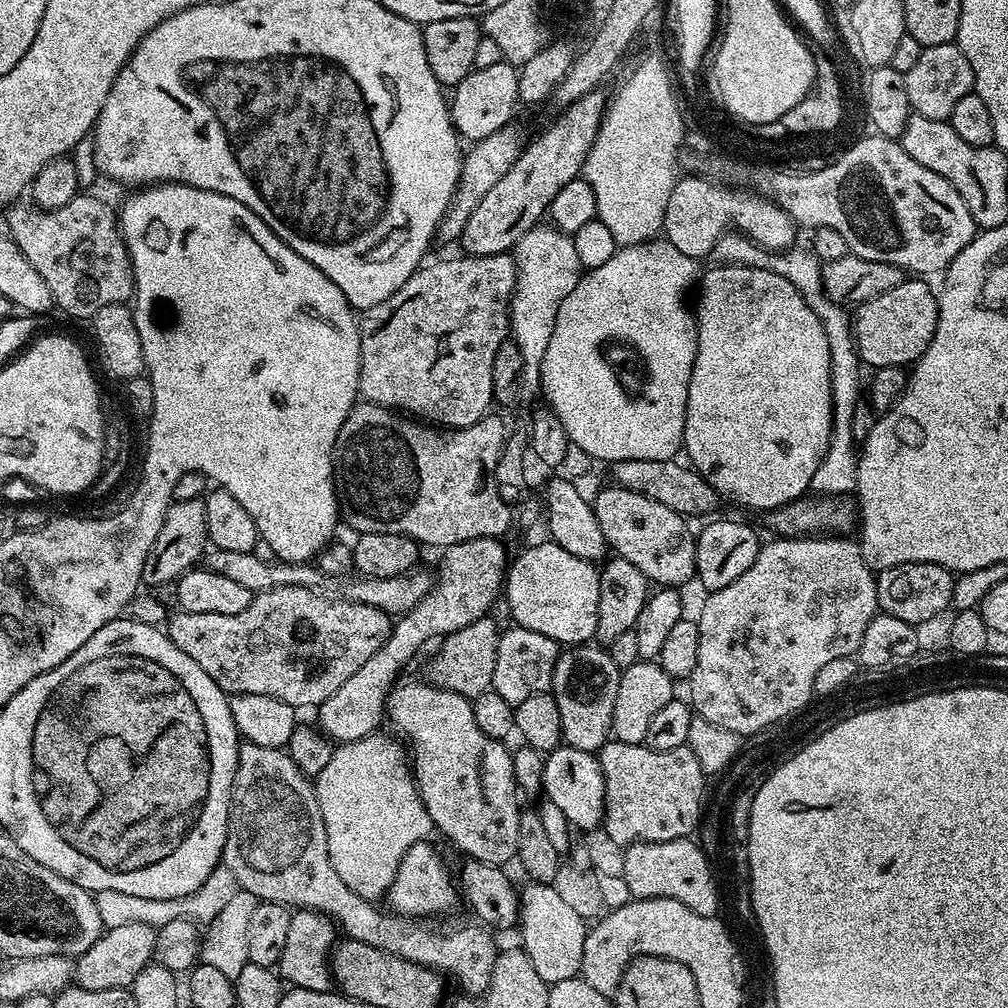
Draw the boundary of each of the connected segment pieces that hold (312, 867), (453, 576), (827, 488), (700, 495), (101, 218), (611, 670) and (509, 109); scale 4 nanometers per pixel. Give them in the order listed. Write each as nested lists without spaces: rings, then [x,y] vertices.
[[[244,742],[240,745],[240,753],[238,754],[238,766],[234,774],[234,786],[232,787],[232,801],[230,802],[230,810],[228,811],[228,829],[226,830],[226,842],[224,843],[224,854],[222,864],[229,868],[237,879],[239,887],[243,891],[248,892],[251,896],[255,896],[257,901],[278,902],[286,904],[293,910],[308,909],[314,912],[321,912],[331,916],[333,921],[341,928],[341,931],[351,940],[366,942],[367,945],[374,946],[376,949],[386,950],[394,953],[396,956],[406,958],[410,962],[418,962],[424,964],[427,968],[434,968],[441,974],[447,974],[449,977],[456,976],[456,980],[465,988],[467,995],[472,998],[480,998],[488,991],[491,982],[491,972],[494,970],[495,960],[497,958],[498,946],[496,946],[493,938],[490,936],[491,931],[483,925],[471,922],[472,924],[464,924],[462,922],[454,922],[446,926],[432,926],[430,922],[422,921],[413,917],[399,917],[395,914],[382,914],[376,906],[369,900],[362,899],[357,892],[354,892],[344,884],[340,876],[336,874],[334,866],[331,864],[329,856],[326,826],[323,824],[322,810],[318,806],[318,798],[313,781],[309,777],[302,774],[302,770],[298,770],[298,766],[294,766],[294,762],[288,757],[284,748],[267,748],[266,746],[254,746],[253,744]]]
[[[491,536],[490,538],[474,538],[466,542],[458,542],[454,546],[443,549],[441,556],[444,557],[440,560],[440,576],[438,572],[438,579],[433,583],[431,590],[424,595],[422,602],[418,602],[418,606],[403,613],[393,623],[388,641],[377,652],[370,654],[368,661],[347,682],[342,682],[342,686],[338,686],[338,690],[334,690],[334,694],[330,694],[330,698],[326,698],[326,702],[322,702],[317,707],[317,725],[329,740],[341,745],[353,743],[355,740],[364,739],[375,733],[380,728],[380,720],[382,724],[385,719],[388,696],[401,679],[400,671],[419,654],[420,644],[434,639],[435,636],[437,638],[449,636],[452,632],[470,626],[470,622],[478,622],[483,616],[487,616],[493,611],[492,603],[498,598],[501,599],[510,563],[510,555],[508,556],[507,550],[504,549],[504,542],[503,539]]]
[[[726,234],[716,244],[716,252],[719,259],[726,264],[745,264],[751,268],[768,268],[774,274],[780,274],[782,278],[786,278],[786,282],[790,282],[790,286],[794,286],[794,290],[798,290],[798,294],[802,294],[802,298],[806,302],[806,306],[810,306],[810,310],[814,310],[814,314],[818,318],[818,322],[822,322],[822,330],[828,339],[830,346],[830,398],[832,399],[832,429],[830,430],[830,438],[828,439],[828,449],[822,458],[822,462],[818,466],[818,470],[814,470],[814,478],[812,479],[811,491],[821,496],[848,496],[856,491],[856,461],[858,459],[858,441],[854,438],[852,430],[854,428],[854,410],[862,402],[862,380],[860,384],[860,368],[862,369],[862,361],[858,350],[856,349],[856,340],[852,337],[852,322],[847,312],[841,305],[835,304],[833,300],[827,296],[822,286],[822,276],[820,269],[822,262],[807,247],[793,246],[787,250],[769,250],[761,248],[759,244],[748,239],[743,234]]]
[[[634,458],[633,460],[617,460],[611,465],[616,475],[615,483],[634,494],[646,494],[646,498],[654,498],[654,502],[662,502],[662,506],[670,506],[670,510],[680,513],[685,518],[692,515],[707,517],[722,503],[720,493],[710,486],[695,468],[687,463],[679,464],[679,459],[651,460],[650,458]]]
[[[78,194],[66,206],[45,212],[24,202],[7,209],[10,239],[42,274],[42,282],[50,286],[57,309],[72,316],[91,318],[102,306],[128,304],[134,296],[132,260],[124,245],[118,216],[96,196]]]
[[[595,643],[568,646],[561,651],[560,660],[556,663],[554,678],[552,679],[551,695],[558,702],[558,714],[562,714],[563,743],[569,748],[586,750],[593,754],[599,753],[612,736],[612,719],[614,718],[614,698],[618,698],[619,668],[603,647]]]
[[[507,62],[475,69],[466,78],[462,78],[450,96],[450,115],[457,133],[465,141],[475,142],[494,134],[494,130],[502,130],[507,124],[513,123],[512,115],[518,109],[520,99],[520,78],[521,73]]]

